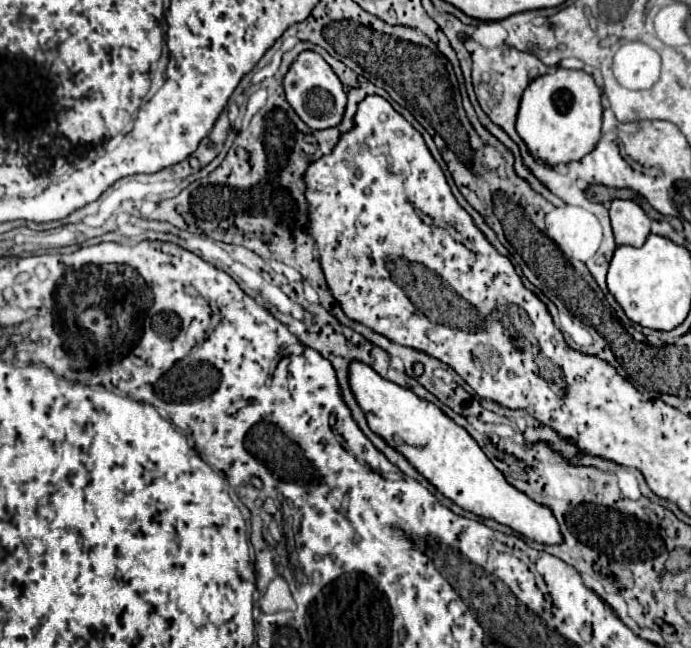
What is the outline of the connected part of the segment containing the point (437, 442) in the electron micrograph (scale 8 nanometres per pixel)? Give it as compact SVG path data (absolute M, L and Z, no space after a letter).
M353 360L349 364L349 386L359 402L369 428L381 436L391 448L403 454L409 464L423 474L445 498L461 506L463 510L493 518L541 544L559 544L561 532L559 524L549 512L549 508L529 500L523 492L517 492L501 472L491 464L491 460L481 452L477 442L467 434L465 428L457 426L449 416L445 416L435 404L421 400L407 388L381 378L371 366Z

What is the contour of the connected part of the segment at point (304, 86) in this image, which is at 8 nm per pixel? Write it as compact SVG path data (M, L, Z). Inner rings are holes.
M305 50L295 58L295 62L291 64L289 72L283 78L283 90L285 90L285 98L291 104L291 108L309 128L323 130L323 128L337 126L341 122L347 96L333 68L317 52Z

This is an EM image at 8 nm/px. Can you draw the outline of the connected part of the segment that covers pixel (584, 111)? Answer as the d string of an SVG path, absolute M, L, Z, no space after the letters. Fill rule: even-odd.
M559 66L555 72L533 80L521 98L517 132L529 152L549 164L567 164L589 154L601 138L601 88L585 70Z

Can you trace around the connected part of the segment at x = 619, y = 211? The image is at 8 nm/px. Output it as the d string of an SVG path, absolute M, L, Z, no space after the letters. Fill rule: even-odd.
M613 200L611 208L611 224L615 232L617 246L643 246L651 232L651 218L645 210L633 200Z

